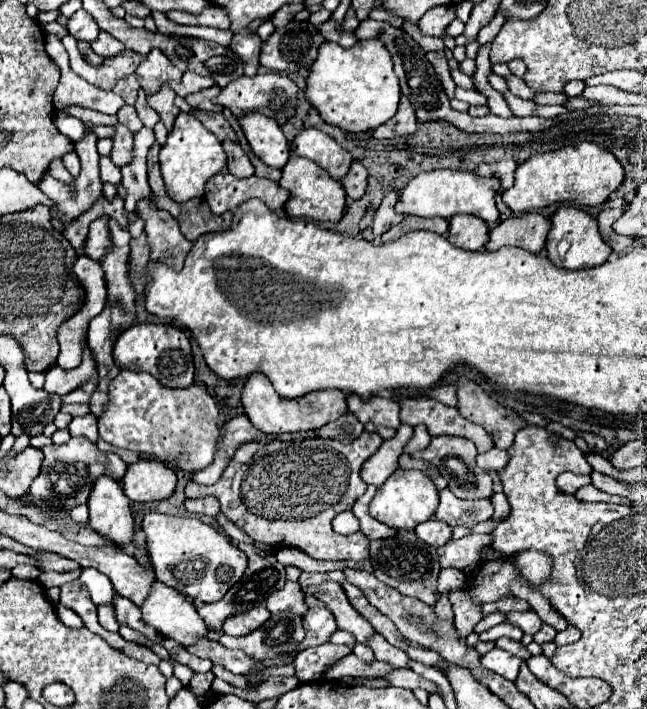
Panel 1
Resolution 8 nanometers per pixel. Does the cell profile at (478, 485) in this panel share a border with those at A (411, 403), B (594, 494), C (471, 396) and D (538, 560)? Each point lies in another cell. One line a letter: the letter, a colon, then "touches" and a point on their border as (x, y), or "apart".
A: touches (458, 436)
B: apart
C: apart
D: apart

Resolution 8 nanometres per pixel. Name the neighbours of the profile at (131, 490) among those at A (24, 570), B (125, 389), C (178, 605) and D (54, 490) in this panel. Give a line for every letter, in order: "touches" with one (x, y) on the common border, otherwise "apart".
A: apart
B: touches (160, 460)
C: apart
D: touches (124, 473)

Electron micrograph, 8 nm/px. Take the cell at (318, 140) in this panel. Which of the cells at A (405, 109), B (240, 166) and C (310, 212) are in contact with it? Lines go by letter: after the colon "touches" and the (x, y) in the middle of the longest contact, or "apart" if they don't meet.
A: apart
B: apart
C: touches (317, 165)

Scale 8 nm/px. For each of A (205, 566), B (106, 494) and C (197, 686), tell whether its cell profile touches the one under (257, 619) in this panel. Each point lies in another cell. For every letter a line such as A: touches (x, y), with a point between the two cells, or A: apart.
A: apart
B: apart
C: apart

